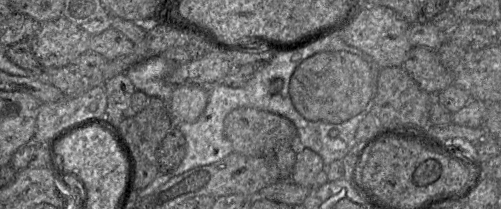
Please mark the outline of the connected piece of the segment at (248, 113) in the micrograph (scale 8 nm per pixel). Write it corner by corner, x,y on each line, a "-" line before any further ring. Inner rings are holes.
236,108
227,114
223,127
226,137
232,143
234,152
247,156
259,157
273,154
278,145
294,145
297,143
297,128
291,120
261,109

